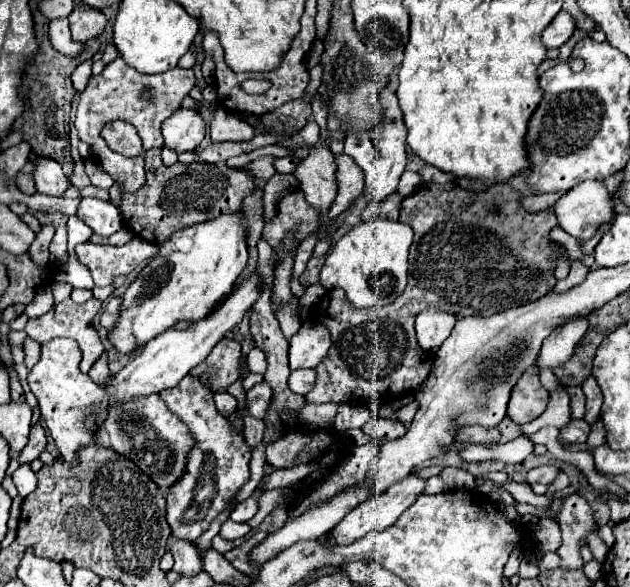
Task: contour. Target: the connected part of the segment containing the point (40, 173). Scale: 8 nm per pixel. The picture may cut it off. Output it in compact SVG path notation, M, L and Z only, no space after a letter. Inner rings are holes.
M38 158L36 170L34 170L36 188L40 194L48 196L64 196L70 182L62 172L62 166L50 158Z

